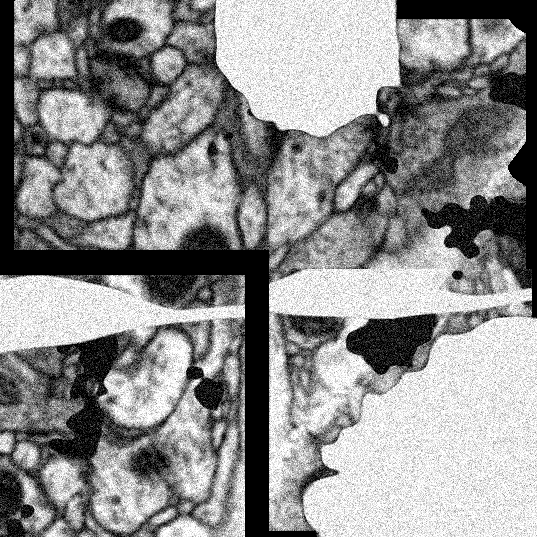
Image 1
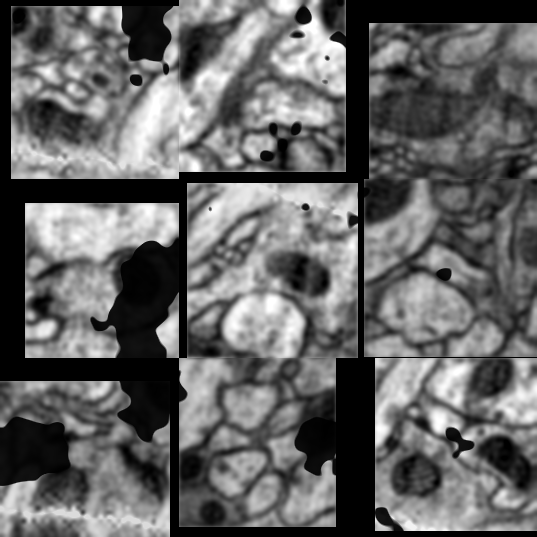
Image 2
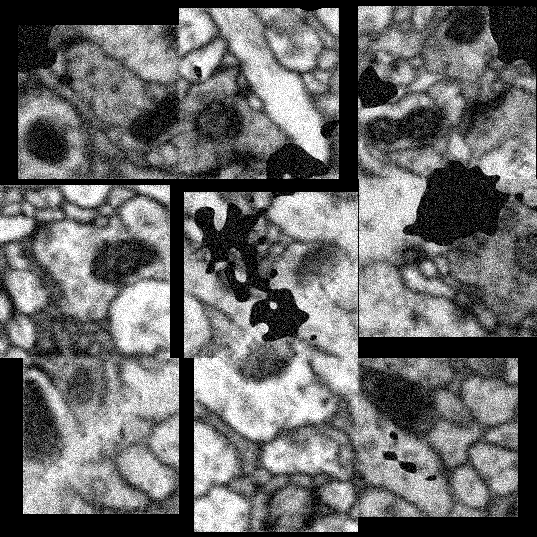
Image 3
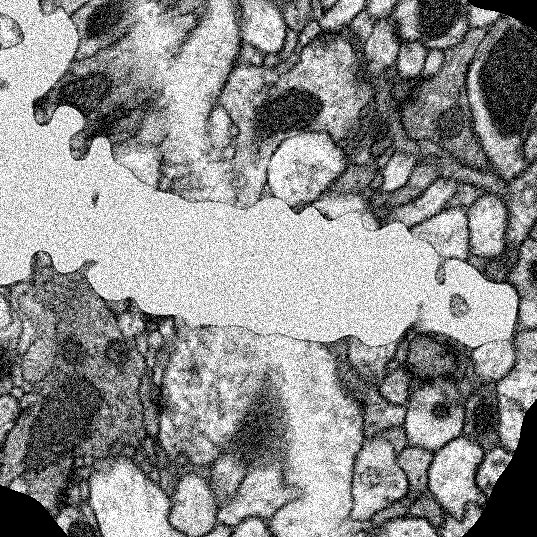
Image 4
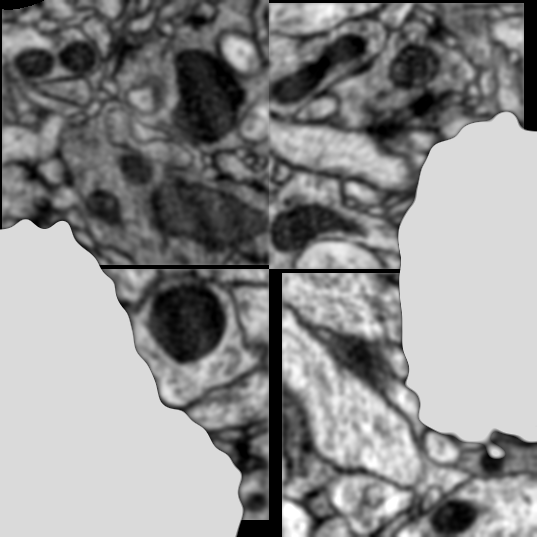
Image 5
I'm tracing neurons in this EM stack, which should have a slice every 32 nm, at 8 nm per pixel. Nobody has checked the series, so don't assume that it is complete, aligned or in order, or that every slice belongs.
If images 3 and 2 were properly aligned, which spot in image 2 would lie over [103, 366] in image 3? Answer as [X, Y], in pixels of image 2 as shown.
[514, 227]

